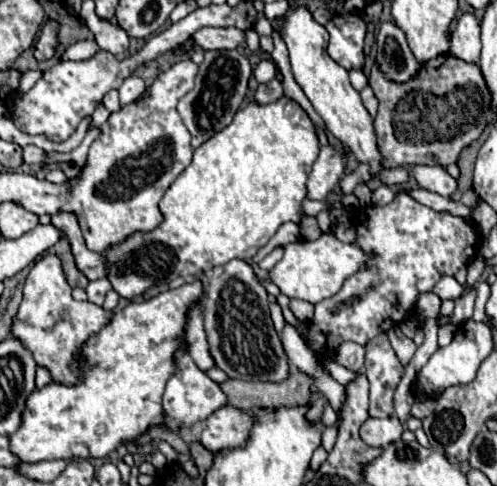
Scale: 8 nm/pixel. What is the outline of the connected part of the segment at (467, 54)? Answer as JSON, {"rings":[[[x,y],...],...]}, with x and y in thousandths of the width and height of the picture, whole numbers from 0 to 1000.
{"rings":[[[936,25],[920,41],[920,53],[907,70],[907,111],[936,123],[936,128],[964,128],[964,103],[968,103],[968,74],[964,74],[964,41]]]}

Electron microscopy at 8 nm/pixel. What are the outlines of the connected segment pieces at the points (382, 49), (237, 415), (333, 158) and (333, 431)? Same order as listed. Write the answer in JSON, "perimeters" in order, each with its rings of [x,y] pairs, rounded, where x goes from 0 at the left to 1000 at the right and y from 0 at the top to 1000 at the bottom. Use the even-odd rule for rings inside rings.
{"perimeters":[[[[771,45],[759,74],[759,123],[767,132],[767,144],[779,160],[795,169],[815,169],[839,152],[847,132],[827,111],[827,99],[819,95],[819,78],[795,45]]],[[[449,835],[433,844],[425,856],[416,856],[400,909],[429,934],[449,922],[489,918],[505,885],[505,868],[505,848],[489,848],[469,835]]],[[[650,300],[618,370],[618,407],[650,412],[682,379],[694,346],[698,317],[682,309],[654,309]]],[[[678,860],[678,868],[674,868],[670,877],[658,877],[658,885],[650,889],[650,918],[654,918],[654,926],[658,926],[658,930],[662,930],[666,922],[670,922],[674,905],[678,905],[678,885],[682,885],[682,868],[686,868],[686,860]]]]}

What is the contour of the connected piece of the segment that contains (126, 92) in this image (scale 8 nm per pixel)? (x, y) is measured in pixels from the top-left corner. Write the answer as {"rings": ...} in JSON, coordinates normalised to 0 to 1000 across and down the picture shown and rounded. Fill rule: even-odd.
{"rings":[[[260,156],[260,160],[239,177],[239,206],[243,206],[243,218],[264,214],[288,185],[292,185],[288,165],[284,165],[280,156]]]}

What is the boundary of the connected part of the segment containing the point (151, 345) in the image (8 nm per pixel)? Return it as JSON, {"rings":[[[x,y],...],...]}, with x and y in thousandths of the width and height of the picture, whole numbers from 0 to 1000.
{"rings":[[[392,576],[392,580],[376,580],[368,584],[364,593],[356,597],[336,597],[320,609],[308,609],[300,617],[288,617],[288,621],[260,621],[247,638],[231,642],[223,650],[223,658],[195,683],[187,687],[167,712],[163,720],[151,728],[151,741],[159,745],[159,786],[155,790],[123,790],[123,786],[99,786],[95,794],[87,794],[82,802],[66,802],[58,815],[54,815],[54,827],[50,827],[50,844],[42,852],[42,877],[30,893],[18,893],[18,918],[22,918],[22,930],[50,955],[74,955],[74,951],[87,951],[87,947],[151,947],[151,942],[211,942],[219,930],[227,930],[239,914],[252,914],[260,905],[272,905],[276,897],[284,897],[300,877],[308,872],[328,872],[328,840],[324,840],[324,815],[328,815],[328,798],[332,798],[332,786],[340,782],[340,774],[348,770],[348,724],[352,716],[360,712],[360,704],[368,700],[368,671],[372,671],[372,650],[376,650],[376,634],[384,626],[392,626],[404,609],[404,580]]]}

